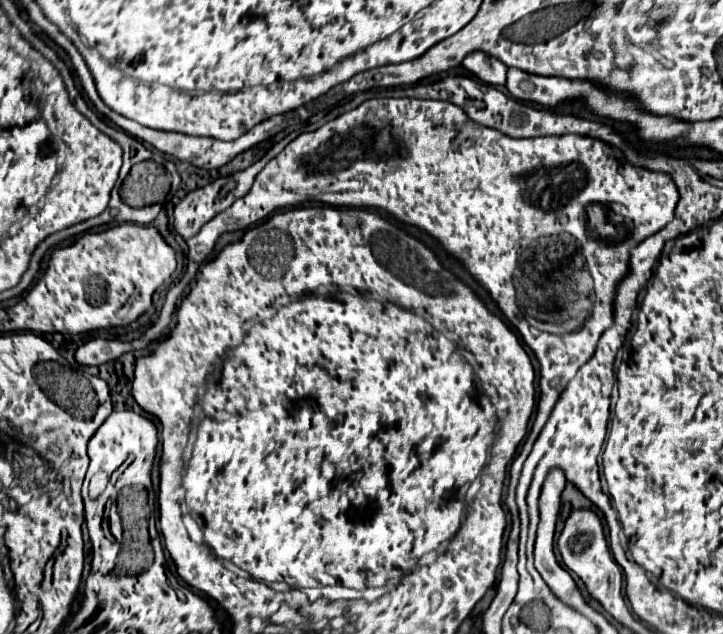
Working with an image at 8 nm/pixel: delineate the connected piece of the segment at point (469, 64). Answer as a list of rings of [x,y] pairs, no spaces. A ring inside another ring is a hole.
[[[469,54],[463,60],[465,70],[469,70],[471,74],[475,74],[481,82],[489,84],[489,86],[503,86],[505,84],[505,74],[507,74],[507,66],[495,58],[491,58],[489,54]]]

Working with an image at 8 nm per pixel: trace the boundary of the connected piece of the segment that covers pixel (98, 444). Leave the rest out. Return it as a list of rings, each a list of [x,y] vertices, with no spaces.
[[[131,410],[113,412],[99,426],[99,430],[93,434],[93,438],[87,444],[87,456],[91,460],[89,470],[103,470],[107,474],[113,474],[113,470],[117,470],[127,460],[129,454],[136,454],[136,459],[129,466],[130,478],[138,478],[143,483],[152,483],[151,469],[155,450],[157,450],[157,428],[149,418],[135,414]]]

